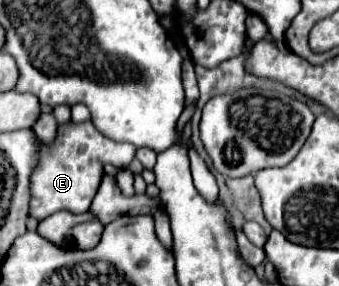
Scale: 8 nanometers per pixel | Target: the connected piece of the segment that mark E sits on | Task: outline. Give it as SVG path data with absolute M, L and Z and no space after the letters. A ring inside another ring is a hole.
M82 121L82 123L62 123L58 125L56 131L56 139L52 143L42 143L40 139L36 139L38 143L38 163L30 175L30 205L28 205L28 215L42 221L48 215L56 213L56 211L70 211L70 213L86 213L90 209L90 203L102 183L104 177L104 165L116 165L116 167L126 167L130 165L130 161L136 155L136 147L130 143L116 143L108 137L104 137L100 131L96 131L96 127L90 121Z

